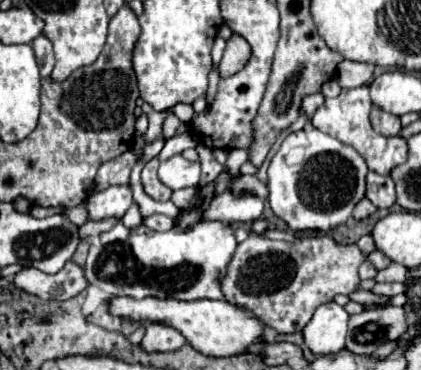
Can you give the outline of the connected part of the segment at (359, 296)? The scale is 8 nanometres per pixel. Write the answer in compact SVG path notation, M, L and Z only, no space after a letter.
M352 291L350 295L348 295L348 299L350 301L356 301L356 303L382 303L384 301L384 297L378 297L378 295L374 295L374 293L370 293L370 291Z

